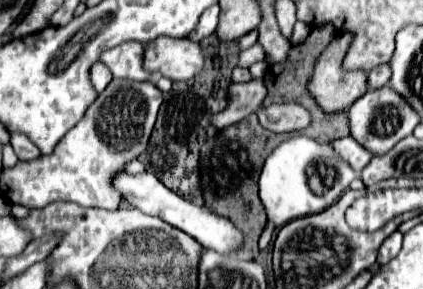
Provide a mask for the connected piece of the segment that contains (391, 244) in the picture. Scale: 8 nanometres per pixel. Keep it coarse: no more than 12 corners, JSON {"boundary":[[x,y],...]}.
{"boundary":[[395,231],[379,249],[377,263],[385,265],[401,251],[403,233]]}

